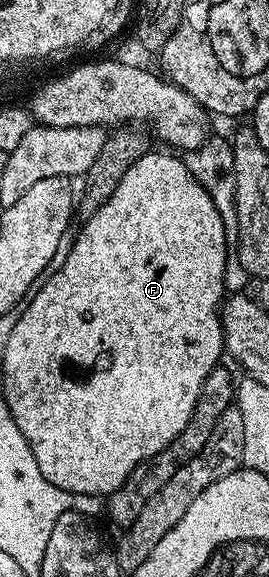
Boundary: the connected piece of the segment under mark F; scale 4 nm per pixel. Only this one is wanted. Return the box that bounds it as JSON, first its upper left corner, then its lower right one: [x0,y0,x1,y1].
[18,151,226,497]

